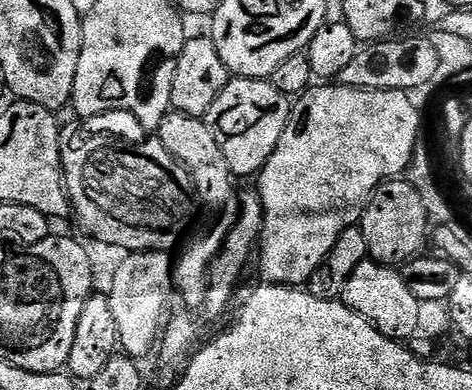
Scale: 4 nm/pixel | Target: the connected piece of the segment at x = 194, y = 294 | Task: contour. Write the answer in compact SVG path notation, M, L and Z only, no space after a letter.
M177 110L167 112L165 121L161 121L157 132L157 138L165 149L191 174L193 190L198 202L215 211L227 211L204 235L199 235L183 252L179 259L173 263L173 287L176 292L180 291L189 302L195 305L202 304L203 297L207 293L209 282L209 268L219 254L227 235L237 218L237 190L235 191L236 176L231 174L229 161L225 161L225 153L221 153L221 145L217 145L217 137L213 137L211 126L207 124L206 118L198 119L189 117Z

